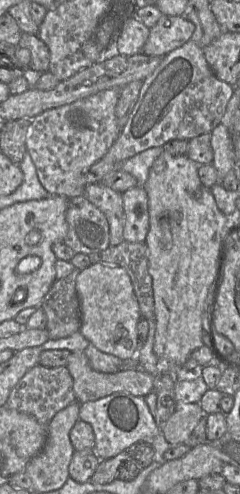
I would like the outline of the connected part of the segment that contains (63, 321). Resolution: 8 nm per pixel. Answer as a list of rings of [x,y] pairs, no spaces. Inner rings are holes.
[[[81,270],[56,279],[39,307],[46,315],[48,338],[57,340],[78,332],[81,326],[81,311],[76,293],[76,279]]]

